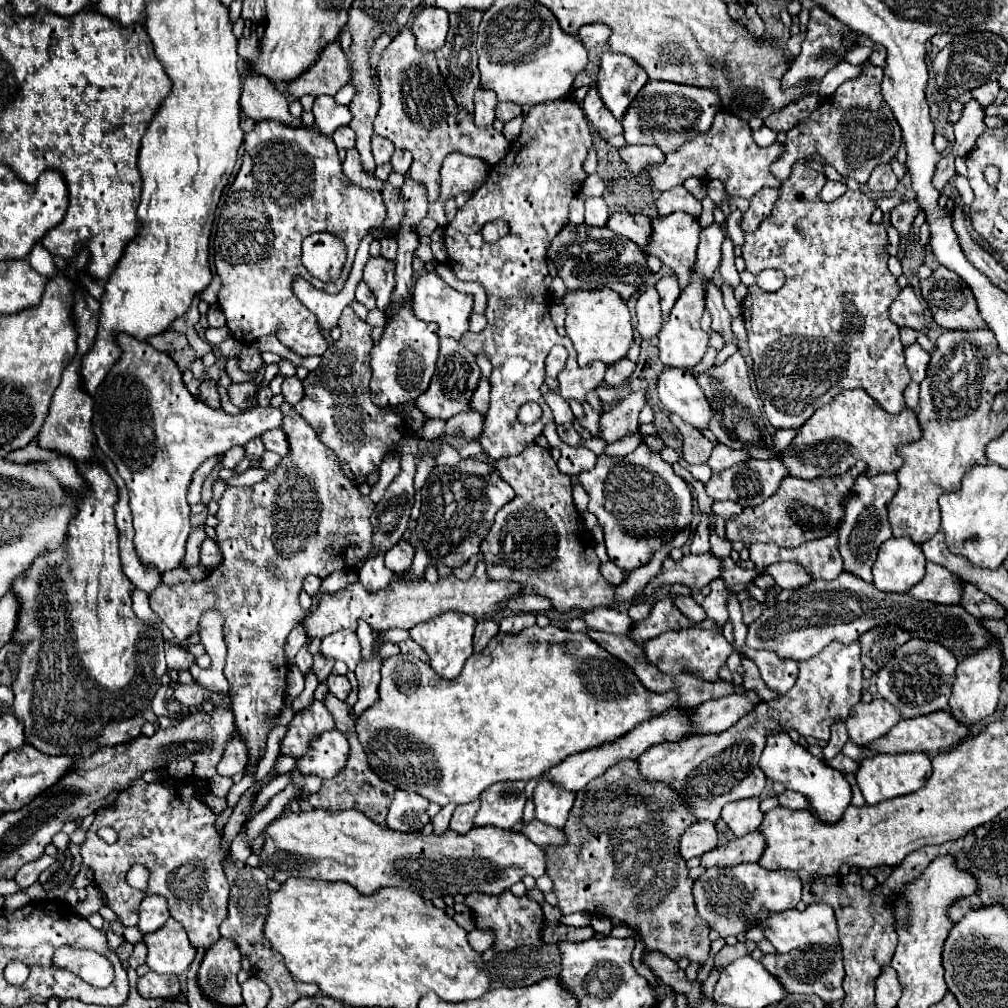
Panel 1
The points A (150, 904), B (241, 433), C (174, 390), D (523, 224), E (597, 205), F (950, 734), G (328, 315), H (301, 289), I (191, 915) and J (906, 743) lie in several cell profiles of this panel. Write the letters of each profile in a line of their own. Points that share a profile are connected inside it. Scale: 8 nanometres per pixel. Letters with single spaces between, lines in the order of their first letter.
A
B C
D
E
F J
G H
I

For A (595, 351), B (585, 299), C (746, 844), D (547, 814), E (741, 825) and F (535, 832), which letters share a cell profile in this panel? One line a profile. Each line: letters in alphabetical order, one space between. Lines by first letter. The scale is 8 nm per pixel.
A B
C
D
E
F

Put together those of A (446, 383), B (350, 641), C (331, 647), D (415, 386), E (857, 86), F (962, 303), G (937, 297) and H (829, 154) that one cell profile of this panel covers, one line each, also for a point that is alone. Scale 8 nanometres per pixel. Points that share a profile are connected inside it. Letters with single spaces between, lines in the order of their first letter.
A
B C
D
E H
F G

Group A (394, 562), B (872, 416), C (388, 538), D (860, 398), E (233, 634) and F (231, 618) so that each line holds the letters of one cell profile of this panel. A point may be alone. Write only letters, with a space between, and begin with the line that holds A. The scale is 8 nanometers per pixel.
A
B D
C
E F

